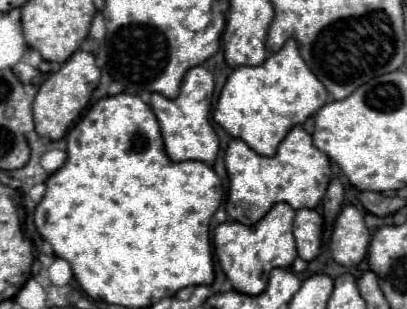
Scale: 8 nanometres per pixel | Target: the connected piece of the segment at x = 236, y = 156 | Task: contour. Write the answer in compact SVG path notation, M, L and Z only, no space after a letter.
M295 126L285 136L285 140L279 144L277 154L271 158L259 156L239 138L231 140L225 152L225 166L231 182L227 214L231 220L245 226L257 224L273 208L273 204L279 202L289 204L293 210L315 208L331 182L329 158L313 146L311 136L301 126Z

